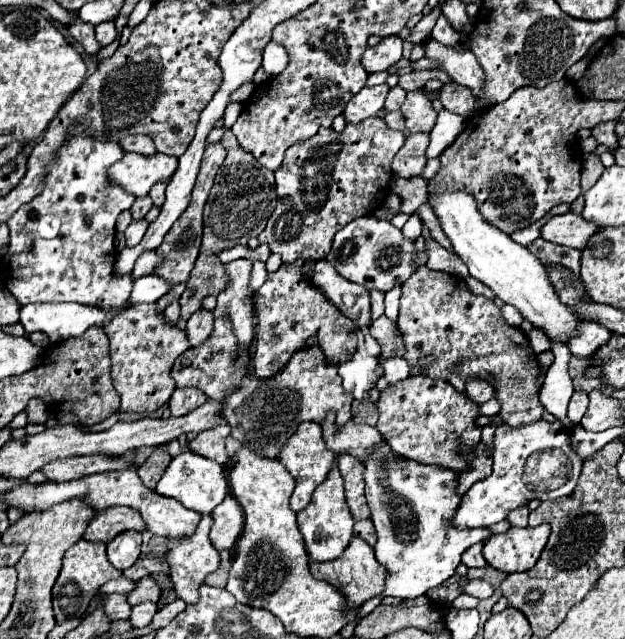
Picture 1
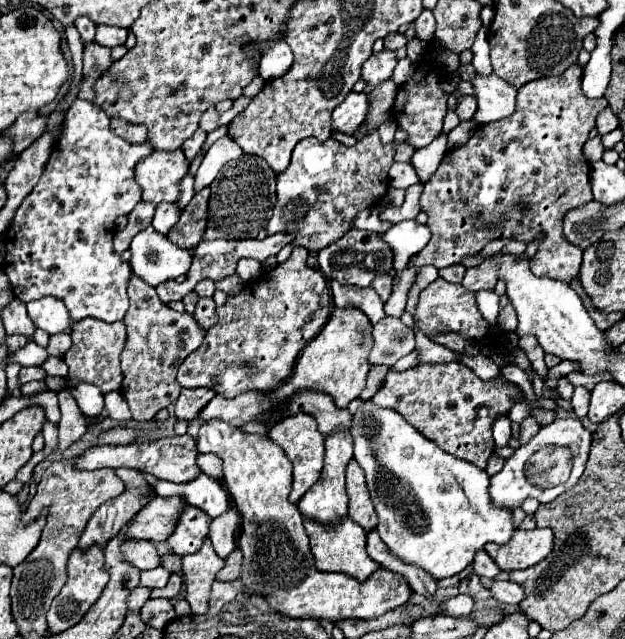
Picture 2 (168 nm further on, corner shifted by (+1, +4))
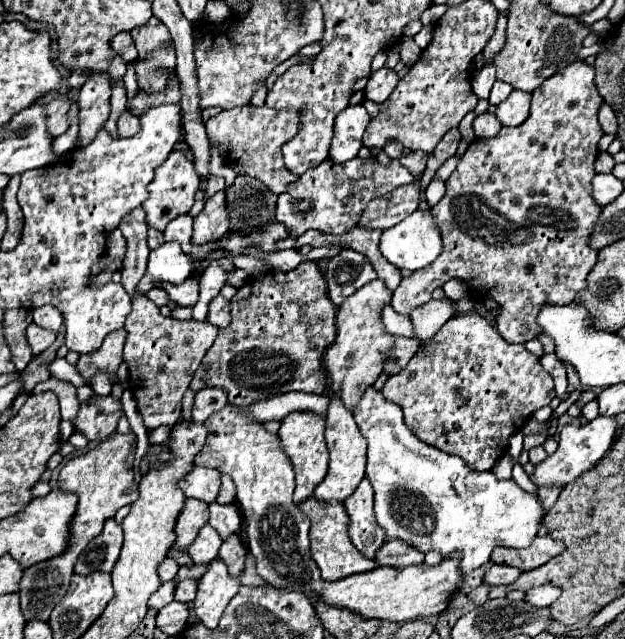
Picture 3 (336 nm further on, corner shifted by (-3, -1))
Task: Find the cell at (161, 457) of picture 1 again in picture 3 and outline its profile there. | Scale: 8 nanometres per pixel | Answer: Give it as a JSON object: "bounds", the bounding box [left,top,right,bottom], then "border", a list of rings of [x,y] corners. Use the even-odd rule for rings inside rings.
{"bounds":[75,519,123,575],"border":[[[107,519],[99,537],[95,537],[83,555],[79,555],[75,573],[89,575],[95,571],[111,571],[123,545],[123,529],[115,519]]]}

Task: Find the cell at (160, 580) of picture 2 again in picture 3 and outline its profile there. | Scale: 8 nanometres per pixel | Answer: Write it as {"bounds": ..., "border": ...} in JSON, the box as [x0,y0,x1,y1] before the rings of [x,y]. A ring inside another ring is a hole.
{"bounds":[173,565,205,583],"border":[[[193,565],[193,567],[179,567],[177,571],[177,579],[173,579],[173,583],[179,583],[181,579],[197,579],[205,573],[205,565]]]}

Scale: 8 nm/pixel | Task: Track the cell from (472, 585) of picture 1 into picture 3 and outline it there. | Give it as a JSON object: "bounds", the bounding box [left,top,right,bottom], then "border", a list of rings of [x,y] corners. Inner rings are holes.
{"bounds":[525,585,561,607],"border":[[[541,585],[541,587],[533,587],[525,593],[525,601],[531,603],[533,607],[549,607],[557,597],[561,595],[559,587],[553,585]]]}

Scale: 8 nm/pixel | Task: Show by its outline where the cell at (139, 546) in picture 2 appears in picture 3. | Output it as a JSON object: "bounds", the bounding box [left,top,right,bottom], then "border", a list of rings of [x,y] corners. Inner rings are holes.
{"bounds":[159,557,179,583],"border":[[[167,557],[165,561],[161,561],[161,567],[159,567],[161,581],[163,581],[163,583],[165,583],[165,581],[171,581],[171,579],[177,575],[177,569],[179,569],[179,565],[177,565],[171,557]]]}

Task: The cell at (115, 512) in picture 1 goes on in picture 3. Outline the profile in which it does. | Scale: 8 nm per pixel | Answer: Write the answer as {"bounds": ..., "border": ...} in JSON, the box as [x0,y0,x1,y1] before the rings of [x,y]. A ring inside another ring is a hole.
{"bounds":[175,499,209,551],"border":[[[185,499],[185,505],[181,509],[181,515],[175,523],[175,545],[179,551],[185,551],[189,543],[193,543],[197,531],[207,523],[209,511],[207,503],[197,499]]]}

